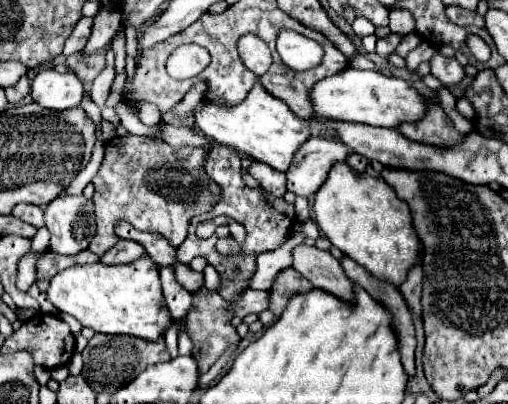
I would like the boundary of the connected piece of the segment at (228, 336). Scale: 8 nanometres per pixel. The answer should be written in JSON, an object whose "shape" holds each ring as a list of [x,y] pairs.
{"shape":[[[198,292],[196,298],[192,300],[192,308],[188,312],[188,336],[194,344],[192,348],[192,356],[198,362],[200,374],[208,372],[208,368],[226,352],[226,348],[230,344],[240,342],[240,336],[236,334],[236,328],[232,326],[232,318],[234,314],[230,312],[230,304],[226,304],[216,292]]]}

